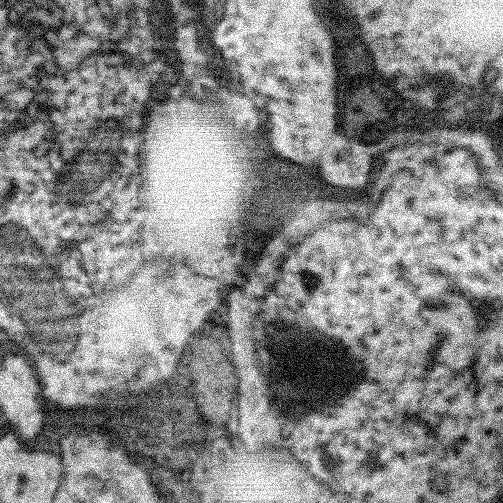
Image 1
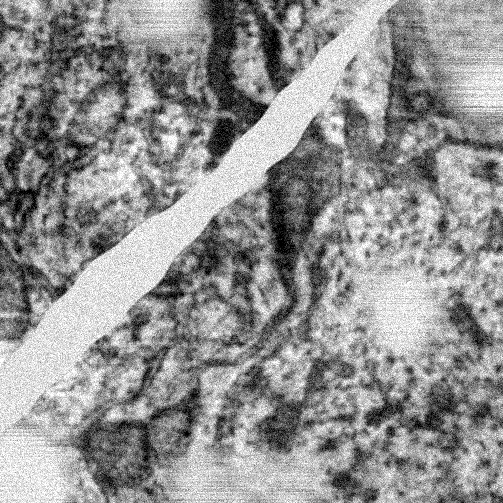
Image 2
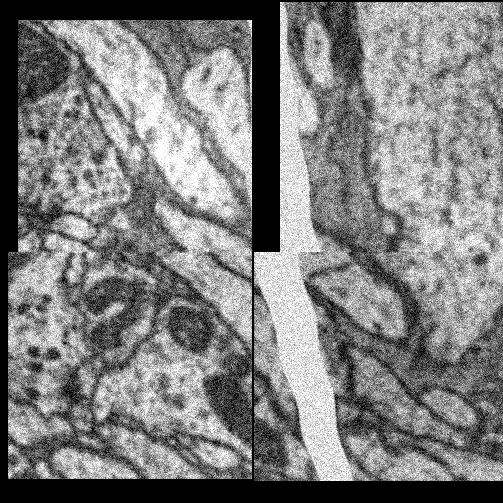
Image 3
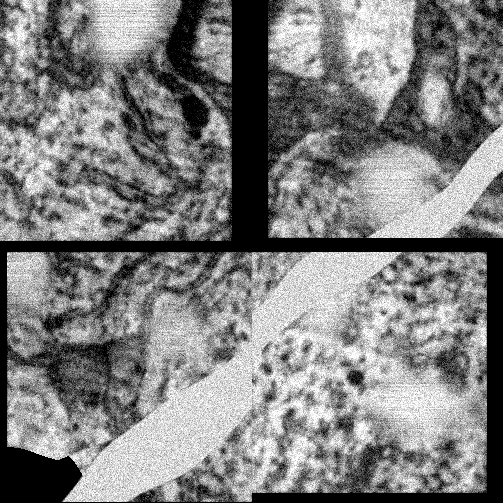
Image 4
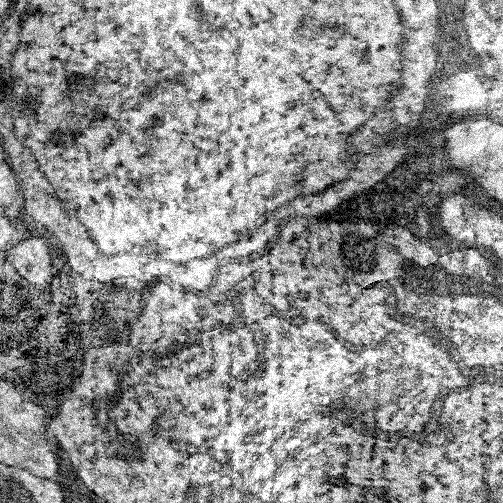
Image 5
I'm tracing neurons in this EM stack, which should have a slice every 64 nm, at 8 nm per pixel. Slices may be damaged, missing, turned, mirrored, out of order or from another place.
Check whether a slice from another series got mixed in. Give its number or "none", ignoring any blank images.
3

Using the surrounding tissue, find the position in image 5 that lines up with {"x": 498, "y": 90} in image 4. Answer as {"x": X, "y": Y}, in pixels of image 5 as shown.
{"x": 489, "y": 40}

